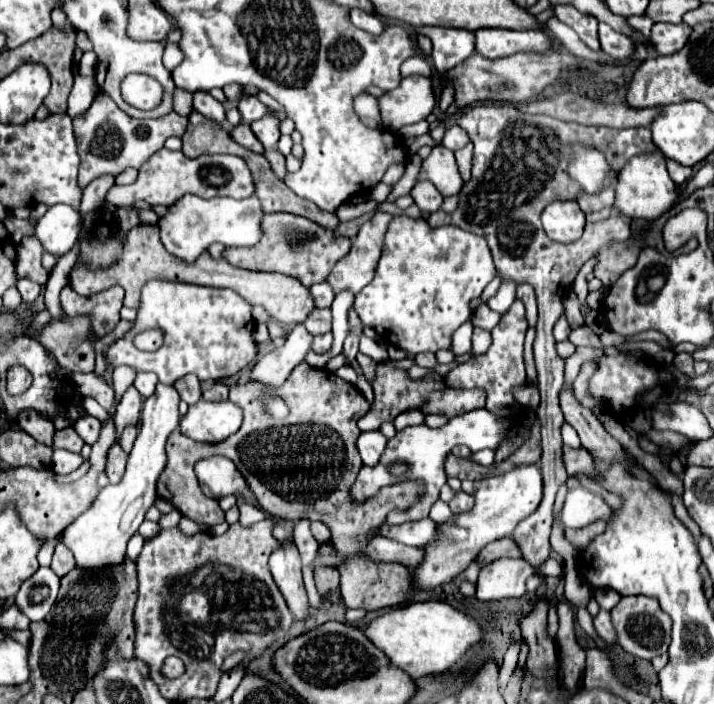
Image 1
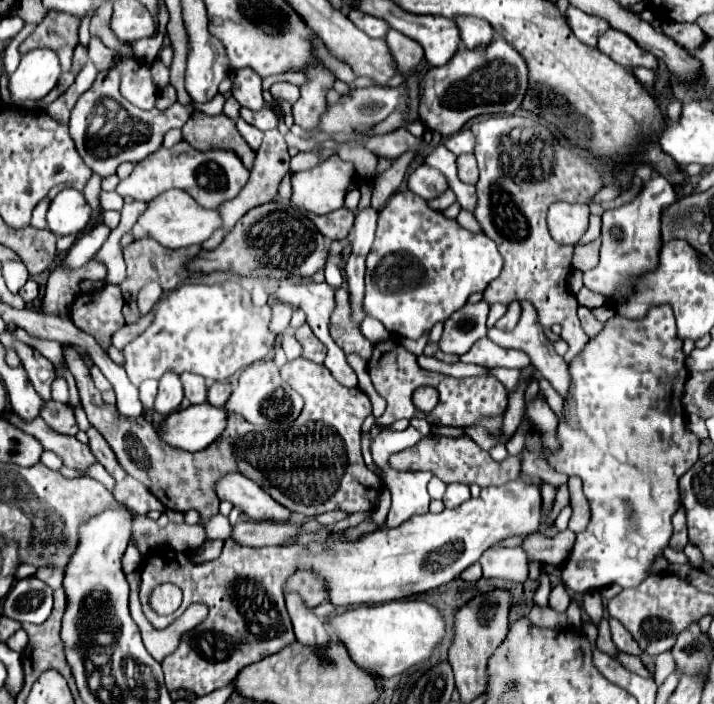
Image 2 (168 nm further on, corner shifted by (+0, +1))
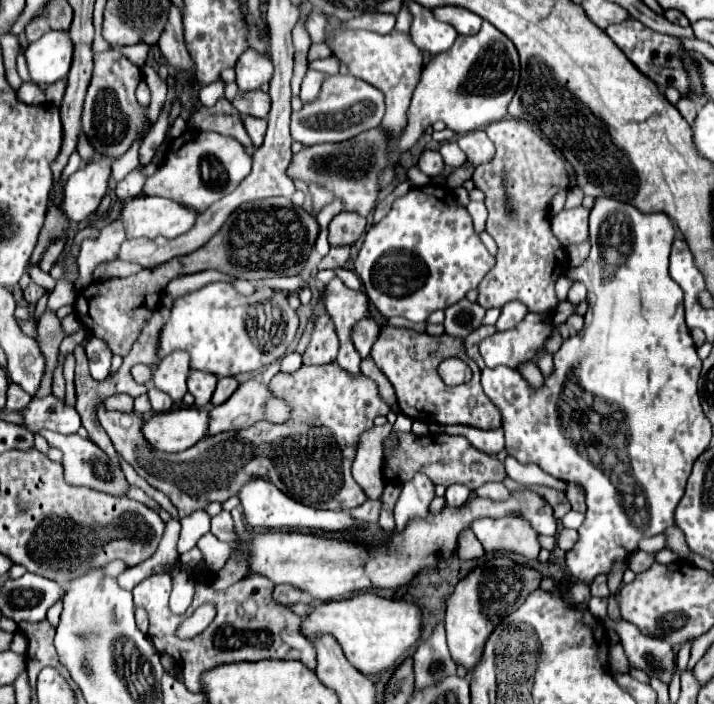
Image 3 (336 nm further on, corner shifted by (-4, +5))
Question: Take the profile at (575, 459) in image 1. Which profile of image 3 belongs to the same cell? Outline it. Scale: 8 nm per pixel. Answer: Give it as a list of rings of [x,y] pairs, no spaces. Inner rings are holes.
[[[525,362],[523,366],[521,366],[521,376],[533,386],[541,386],[543,384],[543,374],[539,372],[539,368],[537,368],[537,364],[535,362]]]

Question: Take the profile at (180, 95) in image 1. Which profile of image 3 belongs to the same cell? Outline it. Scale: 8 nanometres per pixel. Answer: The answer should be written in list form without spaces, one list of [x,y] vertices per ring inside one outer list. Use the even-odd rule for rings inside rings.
[[[163,108],[157,124],[151,128],[151,132],[147,134],[147,138],[145,138],[143,144],[141,144],[141,162],[143,162],[143,164],[149,164],[151,158],[155,156],[157,148],[161,146],[161,142],[163,142],[163,138],[165,138],[167,126],[169,126],[169,112],[167,112],[167,108]]]

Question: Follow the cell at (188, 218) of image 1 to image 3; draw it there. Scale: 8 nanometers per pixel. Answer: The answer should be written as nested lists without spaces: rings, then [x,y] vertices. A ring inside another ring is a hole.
[[[139,194],[139,196],[135,196],[131,200],[125,200],[121,204],[117,220],[123,222],[127,238],[157,238],[157,236],[177,238],[179,234],[187,232],[195,224],[195,216],[197,216],[197,212],[187,210],[187,208],[183,208],[181,204],[177,204],[169,198]]]

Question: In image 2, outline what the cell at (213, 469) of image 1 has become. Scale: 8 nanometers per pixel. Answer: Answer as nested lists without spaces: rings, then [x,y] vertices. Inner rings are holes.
[[[239,472],[223,474],[215,484],[215,494],[219,500],[229,500],[233,506],[239,506],[251,520],[287,522],[291,518],[289,510],[273,502],[273,498],[259,484]]]

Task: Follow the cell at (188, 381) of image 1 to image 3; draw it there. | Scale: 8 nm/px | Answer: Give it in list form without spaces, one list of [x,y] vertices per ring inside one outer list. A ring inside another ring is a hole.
[[[195,370],[189,372],[187,386],[189,386],[189,392],[195,396],[195,406],[197,408],[203,408],[205,404],[209,404],[211,394],[215,390],[215,384],[217,384],[217,376],[213,376],[213,374],[195,372]]]

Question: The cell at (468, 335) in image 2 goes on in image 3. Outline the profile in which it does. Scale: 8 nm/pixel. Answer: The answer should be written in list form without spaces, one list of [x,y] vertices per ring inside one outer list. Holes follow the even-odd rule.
[[[463,298],[457,304],[447,308],[447,318],[445,318],[447,334],[465,338],[481,326],[483,316],[485,316],[485,310],[477,302],[469,302],[467,298]]]

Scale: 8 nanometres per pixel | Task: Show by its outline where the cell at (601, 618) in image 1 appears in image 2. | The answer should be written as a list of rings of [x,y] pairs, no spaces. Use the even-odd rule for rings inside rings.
[[[609,618],[609,626],[611,626],[611,638],[613,638],[615,646],[617,646],[621,652],[635,654],[635,656],[641,654],[637,642],[631,638],[631,634],[629,634],[627,630],[623,630],[623,624],[619,624],[615,618]]]

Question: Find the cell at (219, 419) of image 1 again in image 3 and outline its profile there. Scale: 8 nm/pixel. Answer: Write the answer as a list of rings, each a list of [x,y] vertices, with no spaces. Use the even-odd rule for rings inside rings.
[[[181,406],[151,416],[149,422],[143,424],[143,436],[159,452],[183,452],[207,434],[207,426],[207,410]]]

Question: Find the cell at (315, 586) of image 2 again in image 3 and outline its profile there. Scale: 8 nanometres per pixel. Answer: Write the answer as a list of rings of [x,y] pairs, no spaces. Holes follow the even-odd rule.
[[[275,586],[273,588],[273,600],[279,602],[279,604],[295,604],[303,598],[305,594],[299,590],[299,588],[293,588],[293,586]]]

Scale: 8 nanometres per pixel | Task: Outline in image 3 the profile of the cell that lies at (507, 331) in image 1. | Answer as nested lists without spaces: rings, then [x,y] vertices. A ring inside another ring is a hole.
[[[517,300],[507,302],[507,306],[501,308],[501,316],[499,316],[497,324],[495,324],[497,330],[499,330],[499,332],[511,330],[513,326],[517,326],[517,324],[525,318],[527,312],[529,312],[529,310],[527,310],[527,306],[523,306],[523,302],[517,302]]]

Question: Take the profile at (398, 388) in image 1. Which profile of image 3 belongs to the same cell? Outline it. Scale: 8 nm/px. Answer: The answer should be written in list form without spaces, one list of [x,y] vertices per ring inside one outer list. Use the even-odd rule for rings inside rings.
[[[383,324],[381,334],[373,344],[371,356],[375,364],[385,372],[389,382],[393,384],[397,392],[399,408],[409,418],[417,418],[419,414],[421,422],[467,424],[481,430],[495,430],[501,426],[501,414],[495,406],[491,406],[491,400],[483,394],[481,382],[479,382],[481,370],[471,358],[467,358],[463,350],[463,338],[451,338],[449,334],[441,334],[441,336],[419,334],[409,328],[395,328],[391,324]],[[453,354],[469,364],[469,368],[473,370],[473,378],[461,386],[449,388],[437,374],[437,366],[441,360]]]

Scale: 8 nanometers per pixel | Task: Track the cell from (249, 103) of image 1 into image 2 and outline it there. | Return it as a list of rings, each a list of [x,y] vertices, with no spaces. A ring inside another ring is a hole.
[[[237,70],[231,74],[233,80],[233,96],[237,98],[237,102],[249,110],[263,110],[269,108],[277,114],[279,118],[278,130],[281,134],[286,135],[289,129],[286,127],[284,118],[280,115],[276,107],[263,100],[261,94],[261,78],[253,72],[253,70]]]

